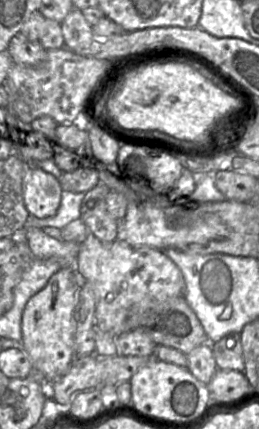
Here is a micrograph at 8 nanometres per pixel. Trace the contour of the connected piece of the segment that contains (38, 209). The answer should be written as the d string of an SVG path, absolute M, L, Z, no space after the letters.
M30 167L23 180L23 202L29 215L39 219L53 217L61 202L62 188L52 174Z

